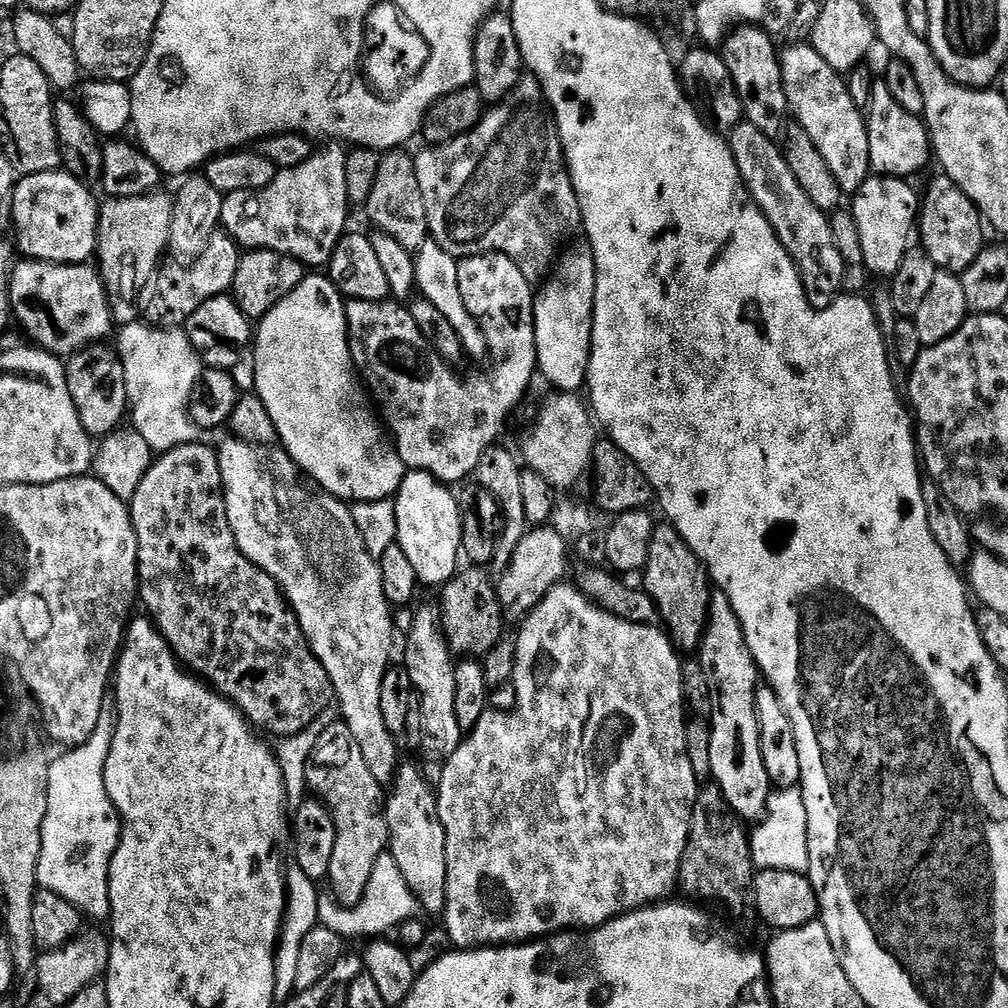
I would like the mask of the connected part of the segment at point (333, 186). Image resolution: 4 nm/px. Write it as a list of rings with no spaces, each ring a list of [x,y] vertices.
[[[340,142],[329,144],[332,145],[322,149],[321,152],[319,149],[306,162],[293,168],[277,171],[274,182],[270,182],[270,186],[247,194],[231,193],[224,201],[223,227],[241,245],[247,246],[249,249],[271,248],[277,252],[291,254],[297,259],[303,260],[308,266],[312,266],[312,264],[327,265],[336,252],[336,247],[340,245],[340,239],[346,235],[350,228],[348,225],[349,149]]]

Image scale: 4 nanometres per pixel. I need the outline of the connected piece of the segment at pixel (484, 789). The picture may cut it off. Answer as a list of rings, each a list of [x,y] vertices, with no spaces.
[[[561,582],[554,585],[546,594],[546,598],[540,603],[533,612],[528,613],[519,625],[520,637],[515,637],[516,646],[516,669],[512,675],[512,680],[516,688],[520,691],[520,709],[517,712],[493,712],[485,711],[477,724],[463,737],[460,745],[447,757],[448,765],[444,768],[444,773],[438,780],[438,799],[440,802],[440,817],[446,826],[448,835],[448,847],[452,853],[448,862],[448,894],[446,897],[446,917],[448,916],[448,928],[460,940],[465,940],[468,946],[511,946],[517,942],[532,942],[537,938],[551,936],[565,930],[587,930],[589,928],[599,928],[607,920],[614,919],[621,913],[631,912],[633,908],[644,905],[655,904],[663,901],[664,896],[671,890],[682,876],[682,865],[688,840],[692,837],[692,822],[697,815],[696,799],[700,796],[700,780],[696,777],[696,764],[692,761],[692,756],[688,753],[688,720],[684,717],[686,713],[686,697],[684,694],[684,684],[686,681],[686,664],[680,661],[681,653],[674,643],[671,635],[663,627],[654,628],[651,623],[638,624],[635,620],[625,619],[613,611],[601,606],[593,601],[587,592],[576,588],[569,582]]]

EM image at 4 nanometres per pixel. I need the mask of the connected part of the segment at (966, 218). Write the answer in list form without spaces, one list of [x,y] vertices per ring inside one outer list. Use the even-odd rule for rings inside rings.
[[[943,174],[937,176],[938,178],[933,182],[928,196],[926,192],[926,203],[923,205],[922,215],[918,221],[918,236],[921,241],[924,239],[924,244],[922,244],[923,251],[929,252],[932,260],[941,269],[963,270],[972,265],[974,258],[978,258],[978,254],[982,254],[982,250],[986,246],[986,240],[984,240],[986,221],[979,206],[969,198],[963,188],[959,188],[948,176]]]

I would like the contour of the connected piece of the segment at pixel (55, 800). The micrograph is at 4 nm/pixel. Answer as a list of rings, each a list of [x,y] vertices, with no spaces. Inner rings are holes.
[[[105,718],[98,722],[94,734],[85,744],[69,747],[48,766],[49,809],[46,810],[45,824],[42,828],[42,850],[40,865],[37,868],[39,887],[54,892],[79,908],[81,913],[92,916],[111,917],[110,866],[120,845],[122,817],[116,811],[116,804],[110,798],[104,771],[108,761],[108,751],[112,745],[114,724]]]

